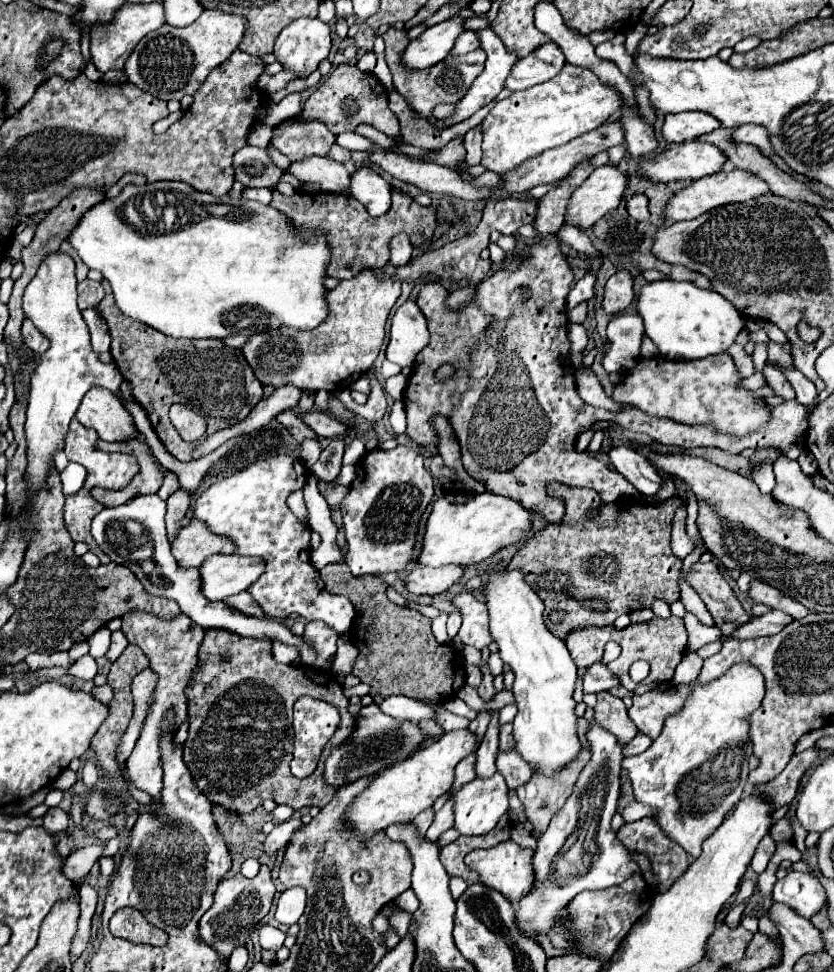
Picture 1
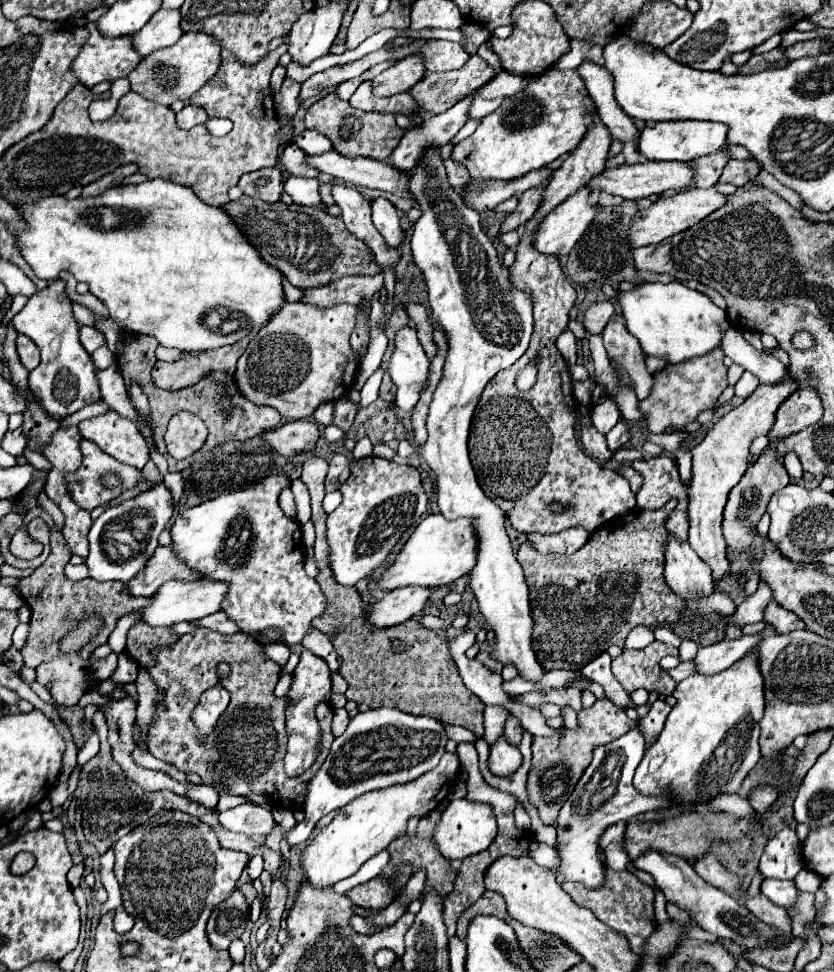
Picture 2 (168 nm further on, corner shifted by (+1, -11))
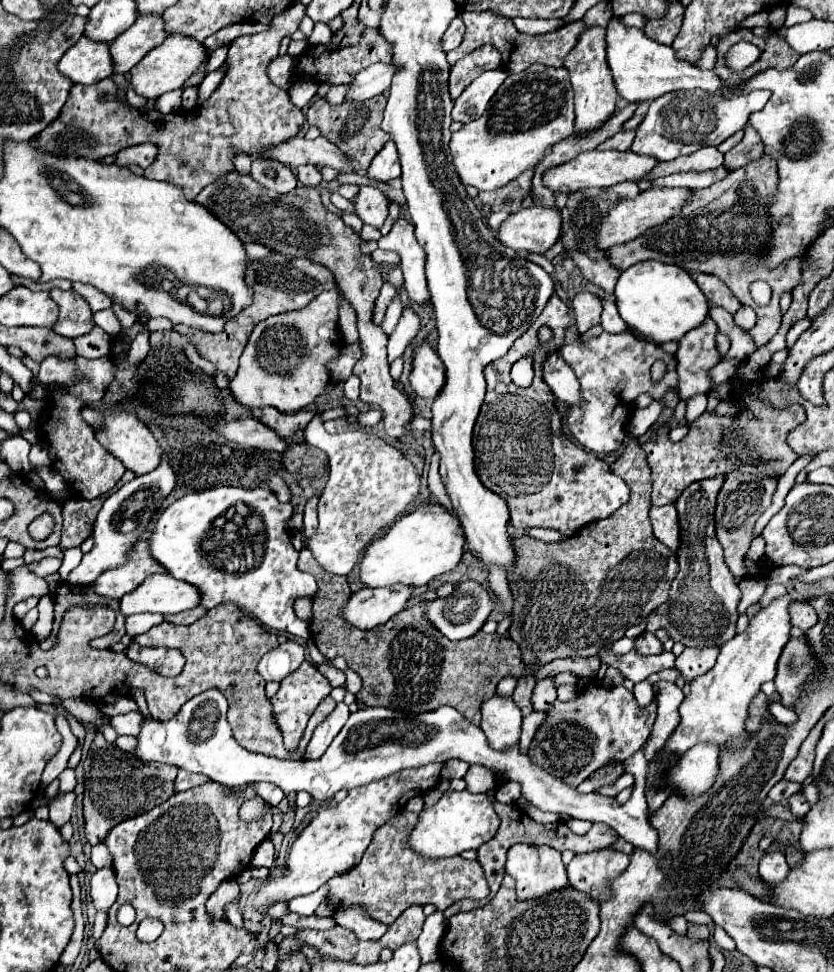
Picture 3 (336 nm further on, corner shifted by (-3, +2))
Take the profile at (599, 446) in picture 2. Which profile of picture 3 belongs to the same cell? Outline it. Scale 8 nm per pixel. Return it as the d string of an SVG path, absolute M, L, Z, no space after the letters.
M550 352L542 362L542 378L550 386L556 398L578 404L580 402L580 384L572 372L572 368L560 358L558 352Z

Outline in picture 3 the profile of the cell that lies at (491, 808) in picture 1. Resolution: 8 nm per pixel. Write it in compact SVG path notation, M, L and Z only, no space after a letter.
M448 790L442 794L438 804L420 812L416 826L408 836L408 844L410 850L424 858L450 858L462 854L464 850L480 848L484 842L494 838L498 826L500 818L494 812L494 806L486 794L470 794L468 790Z

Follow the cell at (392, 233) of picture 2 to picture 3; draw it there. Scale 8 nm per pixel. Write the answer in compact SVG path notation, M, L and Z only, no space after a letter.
M400 218L390 230L390 234L378 240L378 248L392 250L400 256L400 268L404 272L404 288L406 288L408 298L420 306L430 302L430 292L426 286L426 276L424 276L426 252L416 242L414 226Z

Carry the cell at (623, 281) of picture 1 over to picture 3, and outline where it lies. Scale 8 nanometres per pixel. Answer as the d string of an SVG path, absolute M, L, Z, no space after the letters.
M578 292L572 300L574 316L576 316L576 330L578 334L584 334L588 328L600 324L600 312L602 312L602 302L598 296L590 292Z

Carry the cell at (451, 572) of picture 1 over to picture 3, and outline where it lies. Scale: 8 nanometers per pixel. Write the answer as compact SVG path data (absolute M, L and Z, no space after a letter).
M394 584L388 588L362 588L344 606L342 618L360 630L372 630L398 614L412 594L412 586Z

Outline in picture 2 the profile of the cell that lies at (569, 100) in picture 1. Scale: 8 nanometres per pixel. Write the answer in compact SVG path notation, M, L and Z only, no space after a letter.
M548 69L522 93L486 115L480 127L454 147L452 159L468 167L472 181L478 179L516 179L540 169L564 153L570 153L584 139L586 129L594 127L596 107L576 71Z

